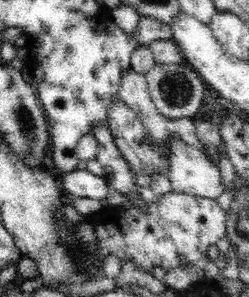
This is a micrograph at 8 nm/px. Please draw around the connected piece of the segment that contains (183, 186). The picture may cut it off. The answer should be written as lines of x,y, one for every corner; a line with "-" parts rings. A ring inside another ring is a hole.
174,135
167,147
168,177
175,193
217,200
226,192
219,166
200,149

